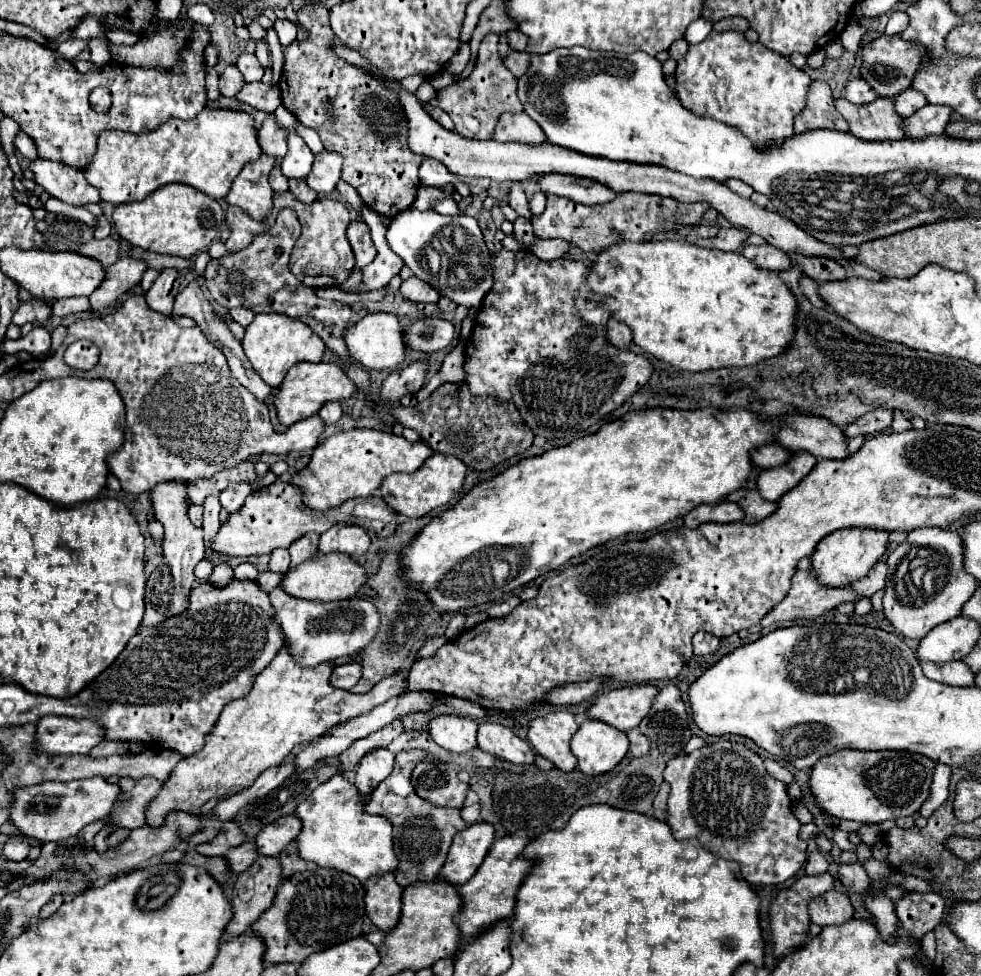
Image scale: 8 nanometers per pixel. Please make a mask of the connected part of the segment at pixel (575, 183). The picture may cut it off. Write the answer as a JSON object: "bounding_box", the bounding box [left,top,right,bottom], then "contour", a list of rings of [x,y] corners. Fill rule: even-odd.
{"bounding_box":[536,173,616,205],"contour":[[[548,173],[548,175],[540,175],[536,179],[536,183],[538,183],[540,191],[544,191],[544,193],[568,197],[582,205],[596,205],[596,203],[612,201],[612,197],[616,197],[616,193],[612,189],[608,189],[606,185],[588,181],[584,177],[568,177],[568,175]]]}

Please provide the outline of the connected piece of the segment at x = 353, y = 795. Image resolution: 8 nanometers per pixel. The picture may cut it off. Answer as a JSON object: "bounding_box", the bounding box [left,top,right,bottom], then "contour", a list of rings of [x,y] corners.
{"bounding_box":[294,773,398,881],"contour":[[[340,773],[316,787],[310,797],[294,811],[302,819],[302,833],[298,835],[300,857],[318,863],[320,867],[340,869],[354,875],[360,881],[370,877],[382,877],[398,869],[398,857],[394,851],[392,823],[384,817],[364,813],[358,797],[358,789],[348,783]]]}

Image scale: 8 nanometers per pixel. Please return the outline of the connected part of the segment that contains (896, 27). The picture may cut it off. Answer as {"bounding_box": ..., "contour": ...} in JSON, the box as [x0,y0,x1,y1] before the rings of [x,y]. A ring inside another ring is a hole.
{"bounding_box":[886,11,908,35],"contour":[[[894,11],[886,25],[886,33],[896,35],[896,33],[902,33],[906,27],[908,27],[908,15],[904,11]]]}

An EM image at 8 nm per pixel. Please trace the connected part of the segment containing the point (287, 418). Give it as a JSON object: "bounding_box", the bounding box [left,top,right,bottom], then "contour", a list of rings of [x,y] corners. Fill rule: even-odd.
{"bounding_box":[274,363,356,425],"contour":[[[296,363],[284,377],[274,405],[278,409],[278,419],[284,425],[308,419],[316,415],[328,401],[346,401],[356,391],[356,385],[346,377],[346,373],[336,363]]]}

